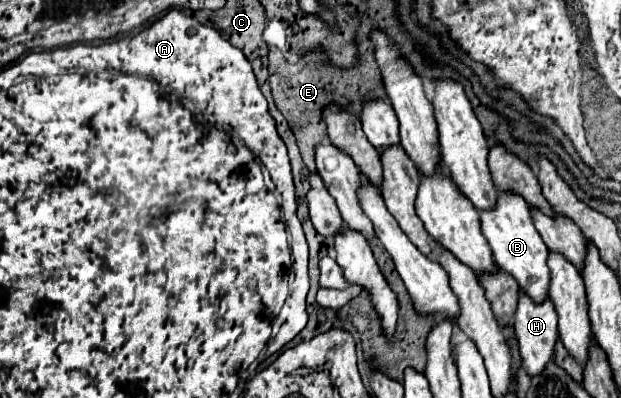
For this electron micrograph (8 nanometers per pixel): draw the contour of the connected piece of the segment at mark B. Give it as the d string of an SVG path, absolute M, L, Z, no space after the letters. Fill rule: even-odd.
M512 192L498 194L496 208L480 212L480 222L482 222L482 234L492 246L500 270L514 276L522 292L526 292L534 302L538 304L544 302L548 298L550 288L550 268L546 264L548 248L542 242L538 230L534 228L534 222L530 220L530 206L526 204L526 200L522 200L522 196L516 196Z

